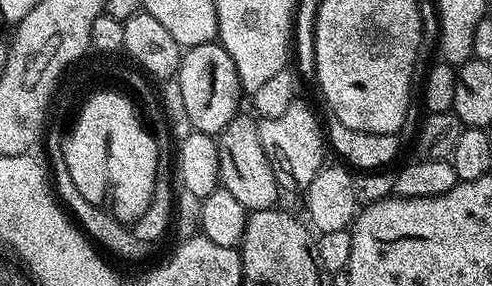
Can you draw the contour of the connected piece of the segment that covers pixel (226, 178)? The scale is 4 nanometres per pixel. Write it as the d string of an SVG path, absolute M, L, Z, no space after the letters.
M239 112L234 119L217 135L218 155L220 156L221 189L232 192L240 204L248 212L268 210L279 205L280 187L272 172L272 164L268 164L268 156L264 152L264 144L260 144L258 122L250 119L246 112Z

